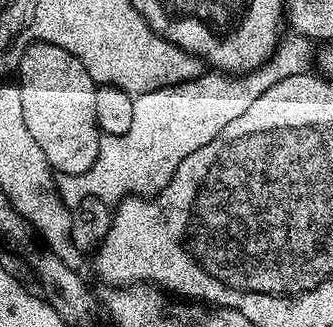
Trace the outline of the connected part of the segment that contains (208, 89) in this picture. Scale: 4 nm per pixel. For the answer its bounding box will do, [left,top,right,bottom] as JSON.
[55,35,315,211]

